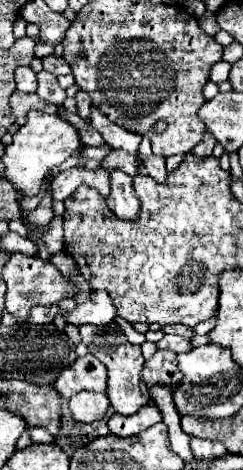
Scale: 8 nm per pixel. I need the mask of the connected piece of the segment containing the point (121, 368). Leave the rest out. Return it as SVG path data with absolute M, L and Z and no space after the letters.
M116 323L106 325L106 327L96 327L96 325L82 325L80 327L80 335L82 341L88 345L88 351L98 357L106 369L108 369L108 399L110 405L114 407L116 413L120 415L132 415L136 413L142 405L148 403L148 391L140 381L140 371L144 367L144 357L138 345L128 343L126 335L122 333L120 327L116 327Z

